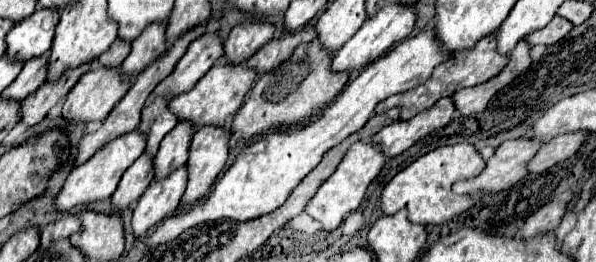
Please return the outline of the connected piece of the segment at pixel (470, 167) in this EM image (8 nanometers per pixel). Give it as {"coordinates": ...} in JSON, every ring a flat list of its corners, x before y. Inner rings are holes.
{"coordinates":[[467,142,431,150,425,156,421,156,419,160,415,160,411,166,401,170,397,176,391,178,391,182,383,188,383,194,381,194,381,210,383,210,383,214,395,214,405,208,409,212,409,220,413,224,447,222,453,216,467,210,469,206,473,206,475,200,479,198,479,196,453,194,451,192,453,182,475,178,483,168,485,168,485,160]]}

